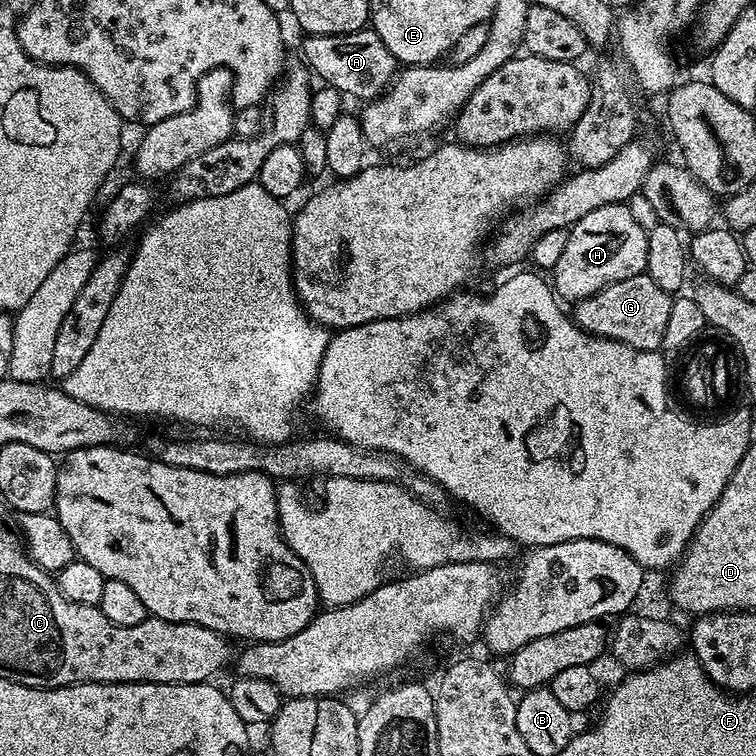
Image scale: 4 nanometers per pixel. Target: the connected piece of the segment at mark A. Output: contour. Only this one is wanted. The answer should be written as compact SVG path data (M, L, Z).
M371 26L359 28L356 32L350 34L322 34L321 36L305 35L303 63L310 69L311 75L317 81L323 82L345 97L353 96L359 102L375 100L376 97L384 95L386 89L398 75L398 61L390 50L386 50L386 42L378 38L378 34Z

